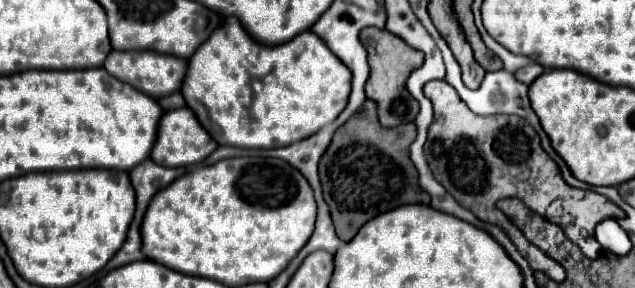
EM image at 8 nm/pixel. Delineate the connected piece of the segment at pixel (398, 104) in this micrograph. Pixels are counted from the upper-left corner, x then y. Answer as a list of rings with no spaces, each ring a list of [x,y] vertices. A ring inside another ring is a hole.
[[[375,27],[363,29],[361,41],[367,45],[369,67],[371,67],[371,75],[369,75],[369,81],[365,85],[365,93],[369,99],[377,101],[381,125],[383,127],[397,127],[397,125],[415,121],[415,117],[419,113],[419,103],[417,103],[417,99],[411,97],[405,83],[409,79],[409,73],[423,65],[425,55],[421,51],[409,47],[403,39],[397,39],[397,35],[385,31],[385,29],[375,29]]]

